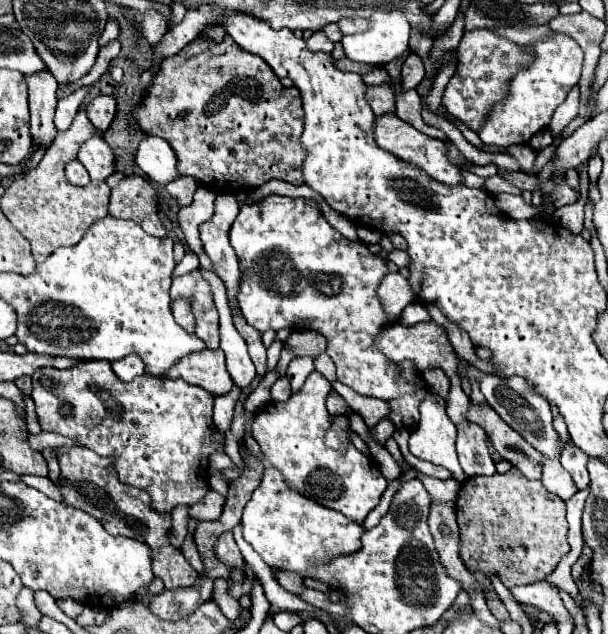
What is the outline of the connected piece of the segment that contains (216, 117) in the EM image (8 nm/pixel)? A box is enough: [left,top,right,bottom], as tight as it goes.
[134,37,302,193]

